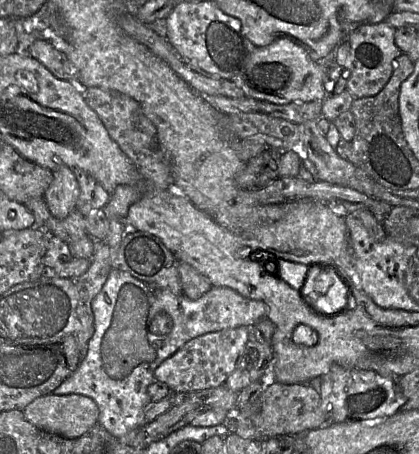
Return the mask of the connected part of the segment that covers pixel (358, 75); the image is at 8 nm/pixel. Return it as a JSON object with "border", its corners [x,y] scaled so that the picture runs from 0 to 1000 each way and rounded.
{"border":[[[921,46],[869,51],[802,104],[797,141],[833,156],[826,196],[847,218],[900,209],[931,176],[940,154],[938,134],[945,137],[959,117],[940,90],[943,68]]]}

